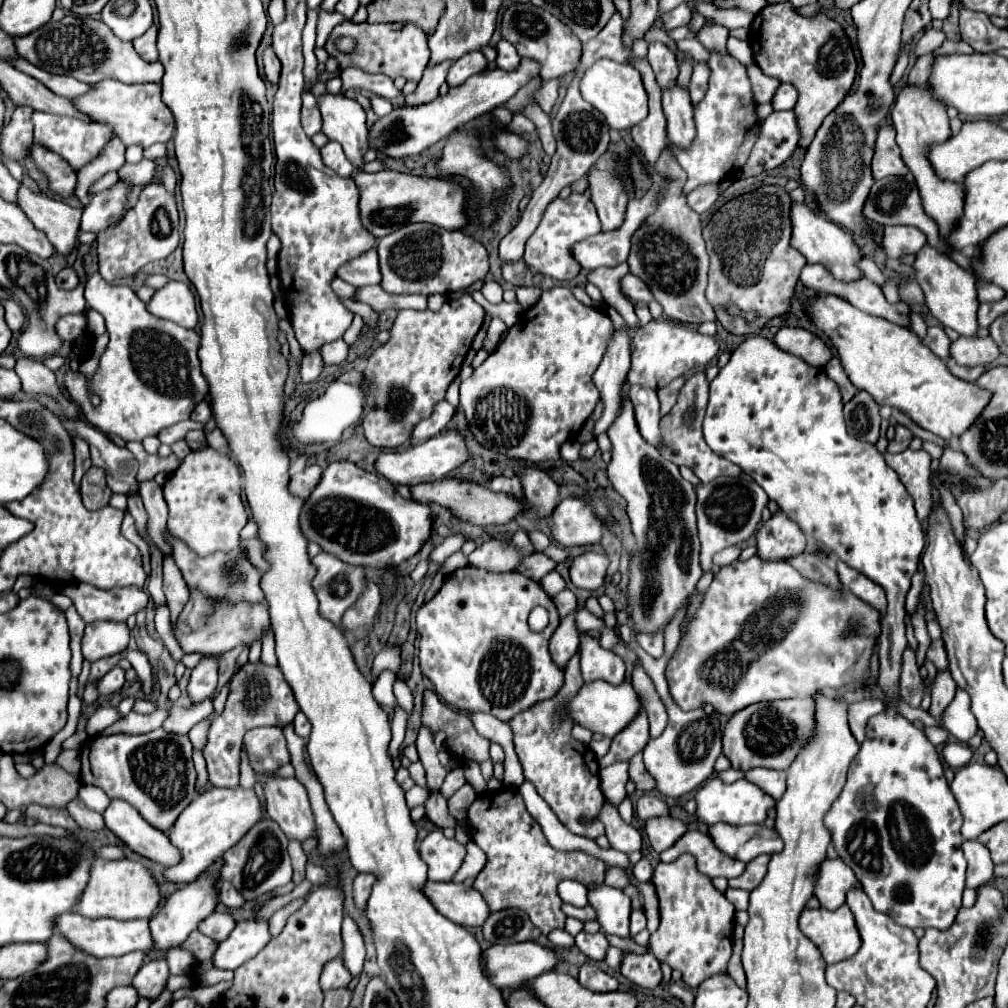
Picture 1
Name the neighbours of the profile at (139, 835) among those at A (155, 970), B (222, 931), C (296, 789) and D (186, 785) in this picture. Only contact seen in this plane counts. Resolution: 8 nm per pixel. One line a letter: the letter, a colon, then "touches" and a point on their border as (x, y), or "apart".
A: apart
B: apart
C: apart
D: touches (139, 813)

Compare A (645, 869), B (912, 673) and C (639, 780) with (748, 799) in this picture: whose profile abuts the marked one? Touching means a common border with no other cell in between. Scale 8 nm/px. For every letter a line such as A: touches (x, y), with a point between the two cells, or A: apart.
A: apart
B: apart
C: apart

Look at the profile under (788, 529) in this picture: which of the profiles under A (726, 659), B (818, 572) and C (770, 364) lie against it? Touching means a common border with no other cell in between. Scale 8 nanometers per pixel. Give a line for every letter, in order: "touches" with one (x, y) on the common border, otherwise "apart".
A: touches (769, 560)
B: touches (796, 556)
C: touches (796, 523)

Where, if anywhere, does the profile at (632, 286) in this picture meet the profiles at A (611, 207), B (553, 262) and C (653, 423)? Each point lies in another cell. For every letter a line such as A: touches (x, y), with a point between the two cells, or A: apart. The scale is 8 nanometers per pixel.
A: apart
B: apart
C: apart

